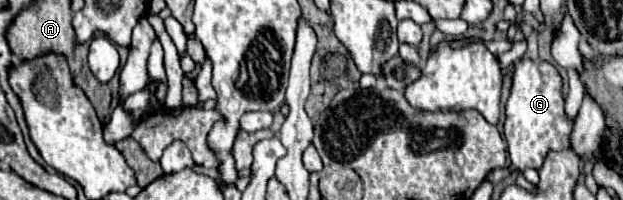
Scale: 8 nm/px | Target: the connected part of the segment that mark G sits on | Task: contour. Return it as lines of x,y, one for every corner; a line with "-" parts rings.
521,59
513,69
513,87
505,105
505,139
509,145
511,167
503,173
487,175
493,184
502,181
513,171
525,171
529,167
539,169
543,165
543,157
549,149
561,151
569,147
569,133
573,129
573,121
569,121
563,113
563,93
561,93
561,77
551,63
533,63

